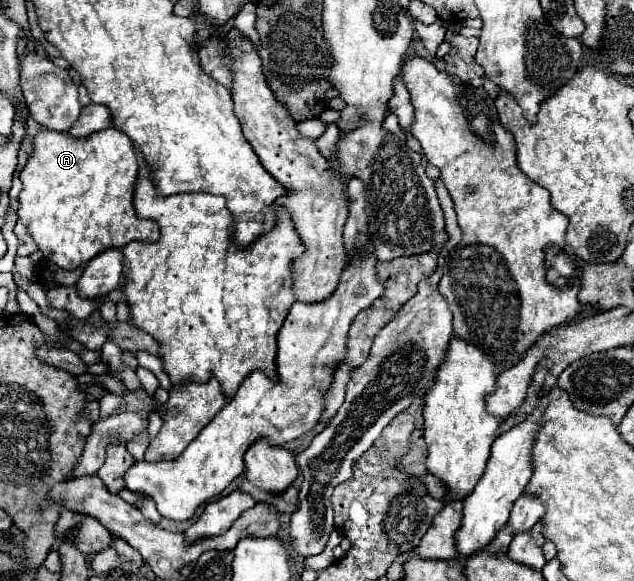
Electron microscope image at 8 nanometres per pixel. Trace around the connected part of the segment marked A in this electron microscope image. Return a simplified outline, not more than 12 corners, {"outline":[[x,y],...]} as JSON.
{"outline":[[41,129],[17,217],[77,269],[155,241],[131,139]]}

